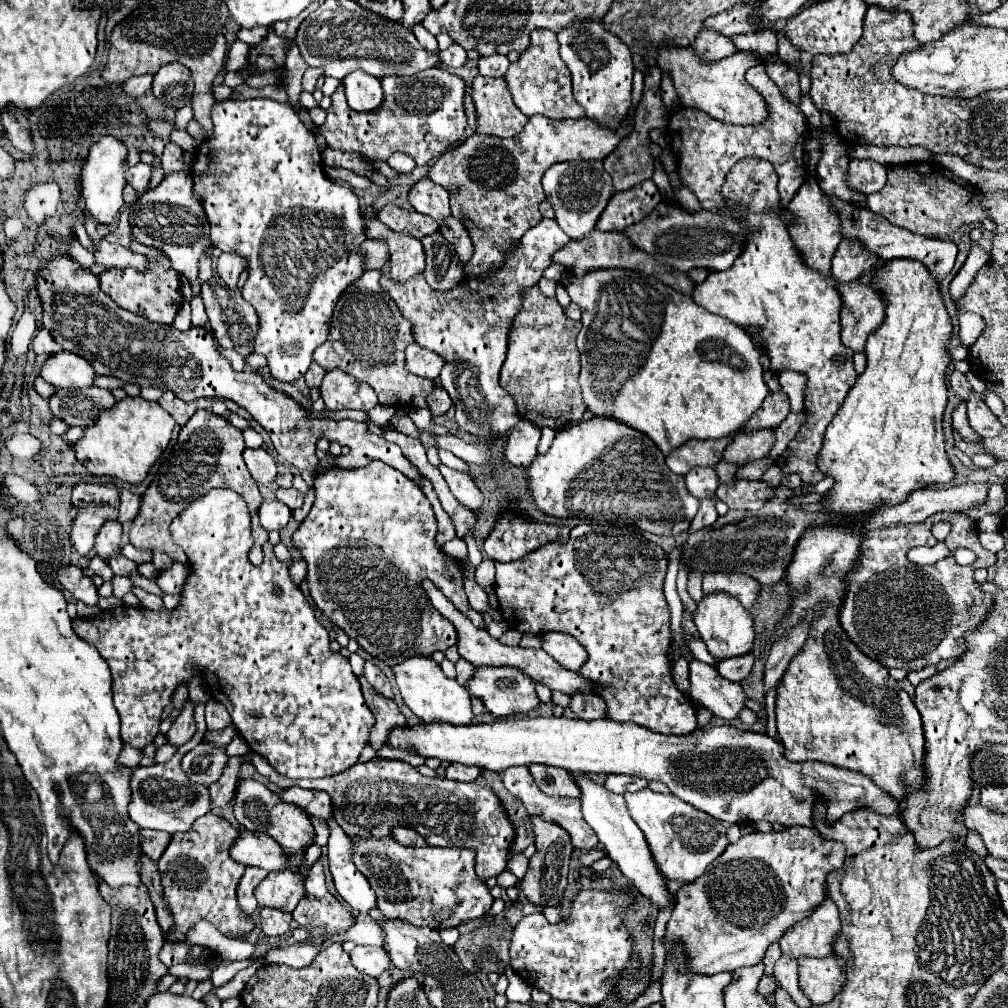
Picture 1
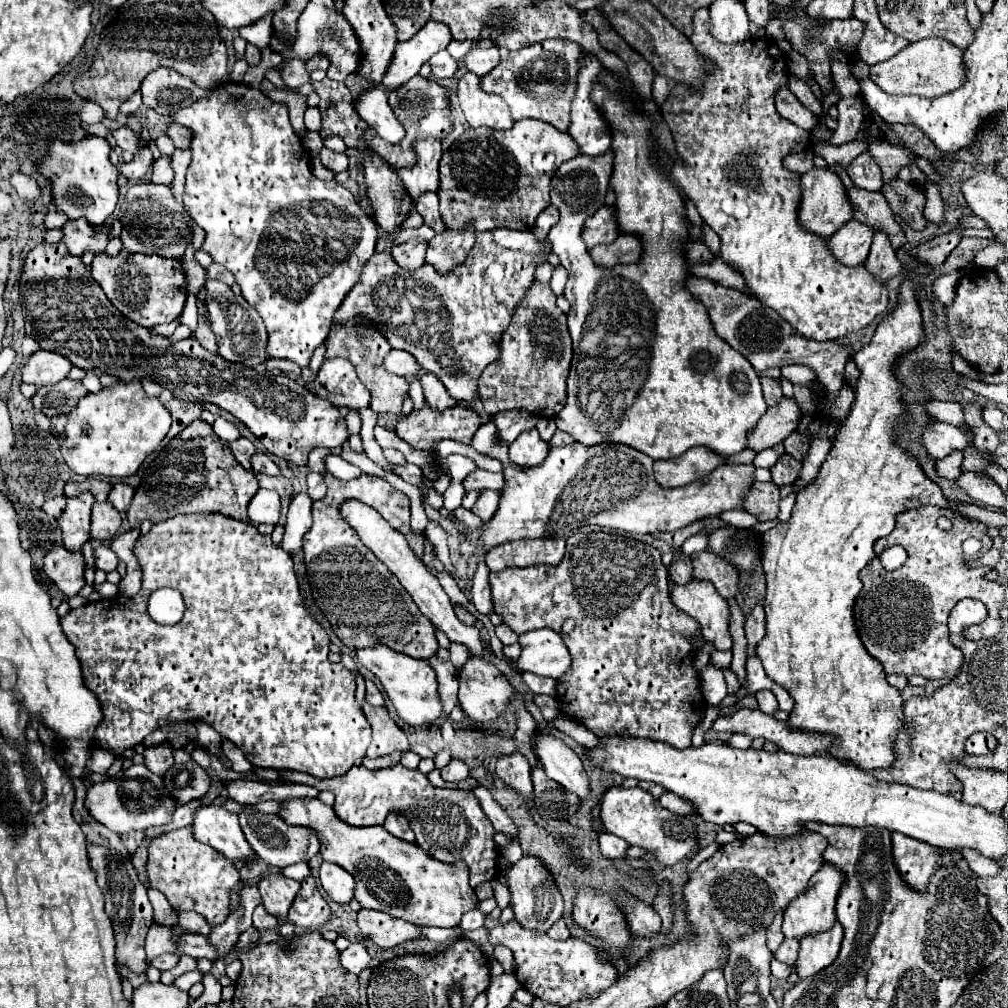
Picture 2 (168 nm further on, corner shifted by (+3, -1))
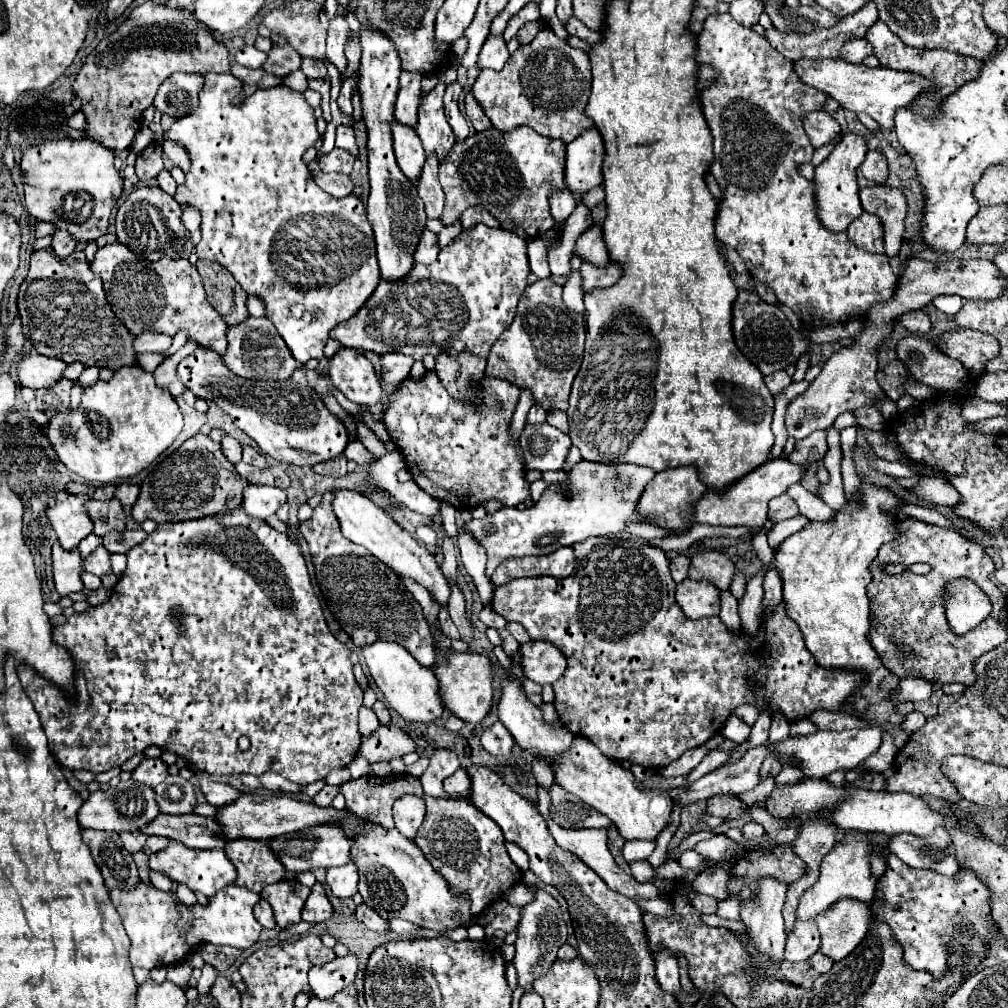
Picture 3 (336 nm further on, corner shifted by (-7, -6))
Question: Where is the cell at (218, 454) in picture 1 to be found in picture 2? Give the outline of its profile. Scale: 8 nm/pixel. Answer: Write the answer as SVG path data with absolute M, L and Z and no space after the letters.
M202 419L192 421L182 433L170 439L150 463L142 475L142 483L136 489L130 509L126 511L130 527L140 527L142 521L160 523L178 513L222 513L226 517L252 523L246 509L250 497L258 491L256 477L238 465L226 441L204 431L212 431L212 425Z

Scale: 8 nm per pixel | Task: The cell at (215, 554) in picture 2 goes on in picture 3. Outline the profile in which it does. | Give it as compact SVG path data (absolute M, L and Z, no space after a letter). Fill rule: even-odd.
M236 508L236 510L230 510L228 514L212 514L208 518L198 518L198 520L188 520L188 522L160 524L152 534L148 534L144 542L128 550L126 558L128 558L126 572L114 584L108 602L100 606L90 606L82 614L72 614L66 620L66 624L54 626L52 640L58 646L66 648L74 660L74 692L76 692L74 700L66 702L66 692L58 688L56 684L52 684L50 680L46 680L44 676L40 676L30 666L26 664L16 666L22 688L28 694L28 698L34 702L34 708L40 716L42 728L48 736L50 750L54 752L54 756L60 760L62 766L66 766L68 770L82 768L82 770L100 774L110 768L122 766L128 758L146 750L148 746L158 746L162 750L170 750L176 756L188 760L194 768L210 776L236 776L236 778L240 774L260 776L268 770L274 770L276 774L288 778L290 782L304 786L316 780L324 780L324 776L330 770L344 768L354 760L360 748L358 710L362 706L362 690L354 680L350 650L342 642L338 642L328 630L320 602L310 584L310 576L308 576L302 550L296 542L288 538L288 534L276 532L264 520L250 518L248 514L244 514L242 508ZM174 610L180 612L180 618L172 616ZM82 678L86 682L90 704L84 704ZM240 736L246 736L250 740L250 748L244 752L238 748Z

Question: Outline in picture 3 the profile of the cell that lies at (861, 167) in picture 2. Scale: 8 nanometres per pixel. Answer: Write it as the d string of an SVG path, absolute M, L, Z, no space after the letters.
M876 150L868 152L868 154L866 154L866 160L858 166L858 176L884 184L886 178L888 178L886 156L884 156L882 152L876 152Z

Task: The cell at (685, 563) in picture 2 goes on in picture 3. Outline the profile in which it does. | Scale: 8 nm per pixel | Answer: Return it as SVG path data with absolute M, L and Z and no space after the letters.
M678 554L670 560L670 572L672 572L672 578L674 582L682 582L686 578L686 572L688 572L688 564L690 564L690 558L684 556L684 554Z

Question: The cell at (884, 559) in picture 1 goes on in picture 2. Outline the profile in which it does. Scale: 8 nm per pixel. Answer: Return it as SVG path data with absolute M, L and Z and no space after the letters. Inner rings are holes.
M930 505L900 513L894 531L874 543L876 557L860 571L864 587L854 603L854 621L866 651L884 665L886 673L922 675L926 679L954 677L962 667L962 651L950 643L946 615L950 615L952 607L960 599L976 597L988 607L988 617L980 623L980 639L992 637L1002 629L1000 605L1006 589L996 581L982 579L988 567L966 569L962 565L966 559L964 554L978 559L990 547L992 539L986 535L986 527L982 523L966 521L950 509ZM940 515L946 515L952 521L948 531L940 531L936 527L936 519ZM894 545L902 545L908 551L908 561L896 571L886 571L880 563L880 555Z

